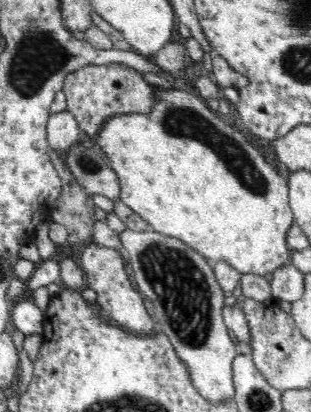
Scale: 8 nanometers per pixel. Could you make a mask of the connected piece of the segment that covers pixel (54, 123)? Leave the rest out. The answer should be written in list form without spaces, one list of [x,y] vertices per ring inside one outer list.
[[[68,111],[50,113],[47,123],[47,142],[61,156],[81,141],[83,134],[76,118]]]

